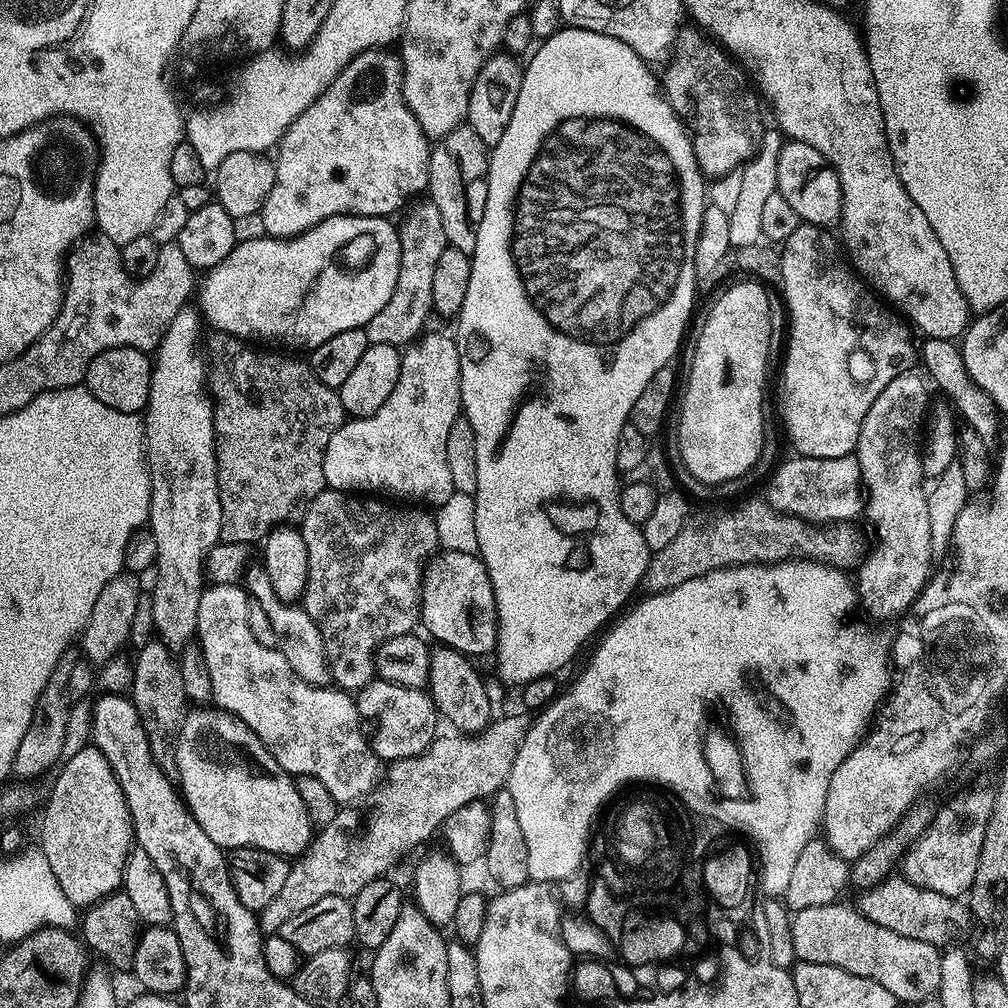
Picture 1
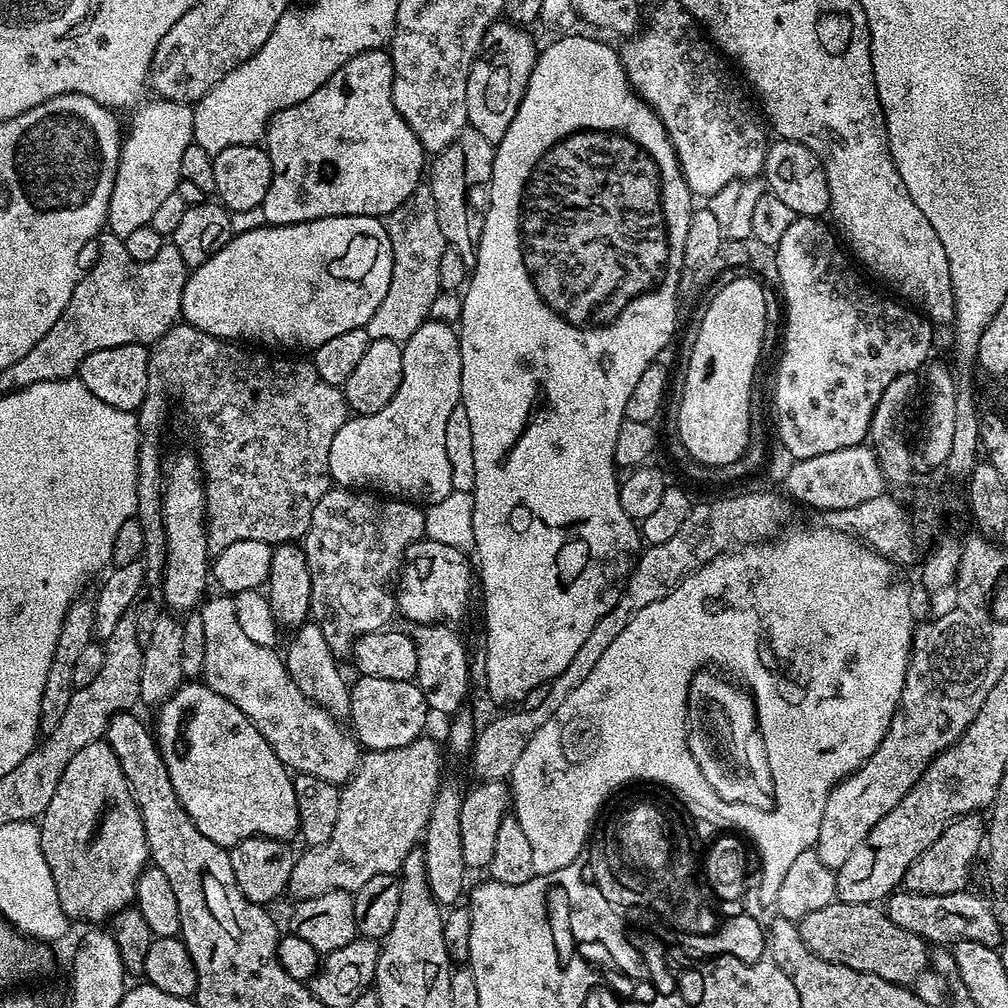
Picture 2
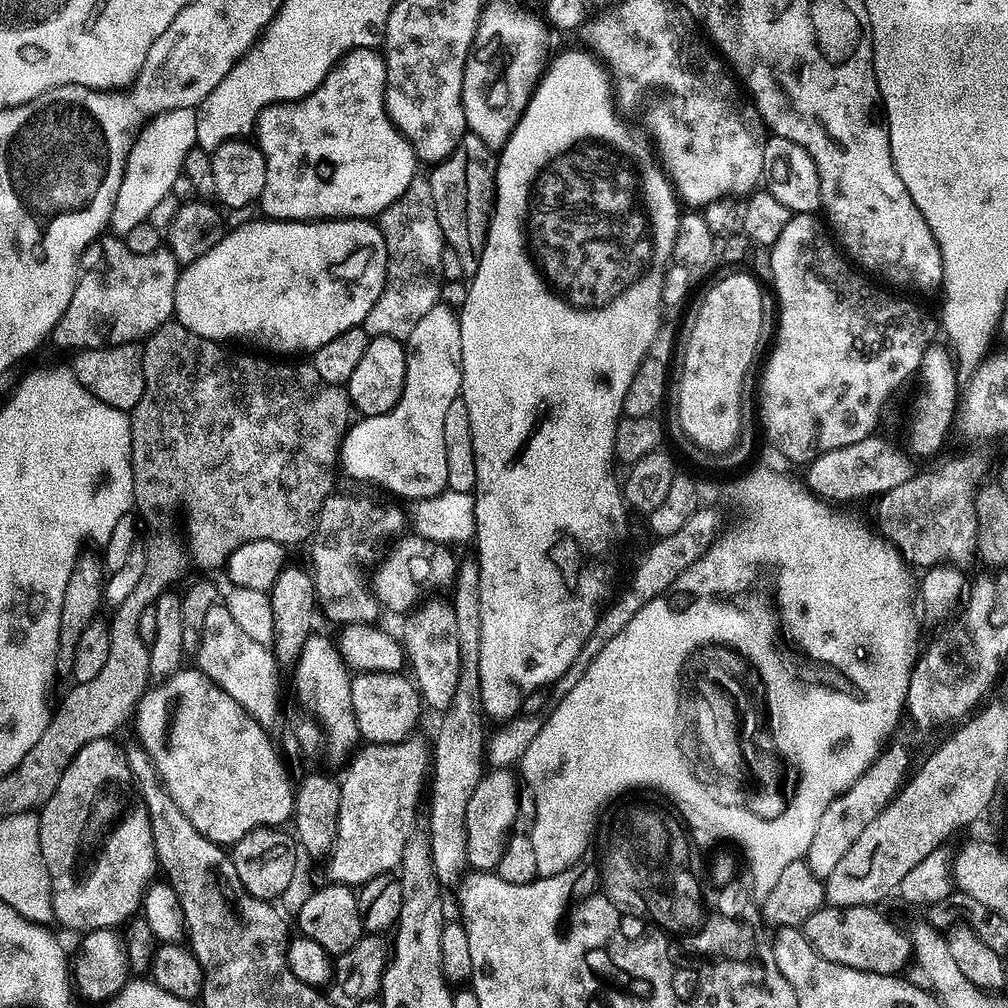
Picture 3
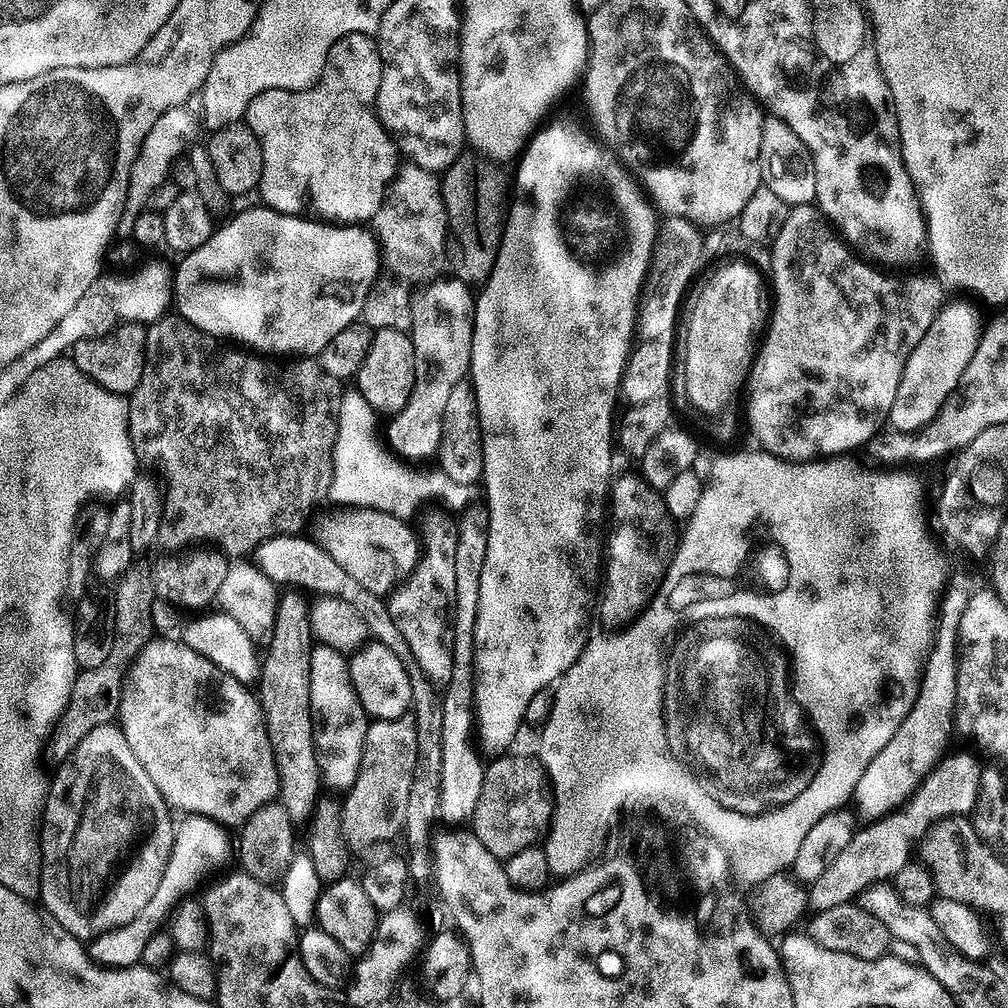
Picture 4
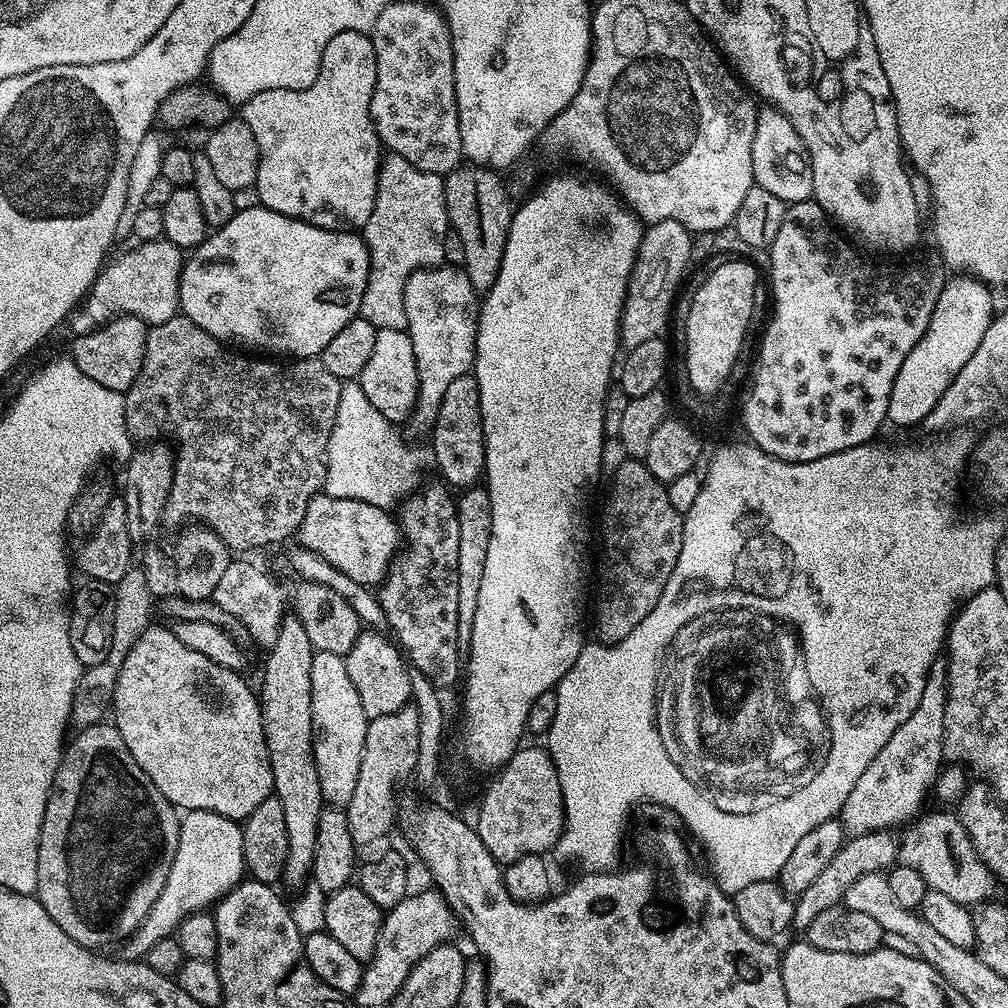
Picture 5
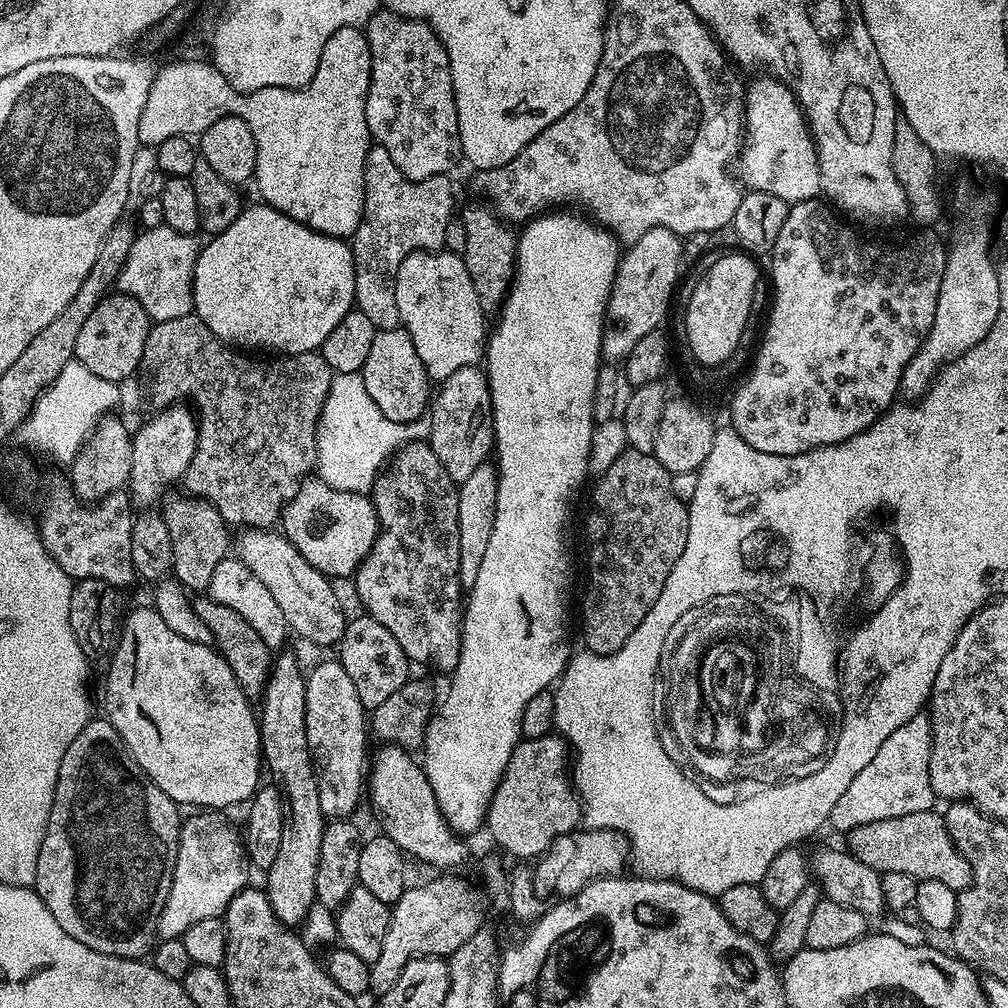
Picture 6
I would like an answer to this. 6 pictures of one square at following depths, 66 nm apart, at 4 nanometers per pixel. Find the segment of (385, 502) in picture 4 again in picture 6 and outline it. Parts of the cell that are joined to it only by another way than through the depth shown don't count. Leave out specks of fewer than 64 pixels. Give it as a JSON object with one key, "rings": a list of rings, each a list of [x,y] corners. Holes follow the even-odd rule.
{"rings":[[[360,372],[335,373],[316,427],[316,468],[319,479],[334,486],[334,490],[367,493],[396,449],[403,448],[413,440],[421,439],[425,432],[426,424],[423,419],[413,420],[411,424],[390,422],[390,418],[386,418],[386,414],[378,410],[374,398],[370,398],[370,393],[366,391],[366,382]]]}

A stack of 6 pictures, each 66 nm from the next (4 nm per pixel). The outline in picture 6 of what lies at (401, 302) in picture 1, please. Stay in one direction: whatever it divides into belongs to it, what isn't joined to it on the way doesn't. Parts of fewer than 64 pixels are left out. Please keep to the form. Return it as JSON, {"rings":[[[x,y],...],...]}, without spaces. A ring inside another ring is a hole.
{"rings":[[[369,150],[364,167],[364,213],[360,225],[350,237],[352,257],[356,267],[355,307],[378,330],[401,327],[396,301],[396,272],[404,259],[412,252],[439,252],[444,248],[446,226],[454,218],[452,212],[452,184],[447,175],[431,176],[425,180],[408,180],[391,161],[384,161],[381,155]]]}

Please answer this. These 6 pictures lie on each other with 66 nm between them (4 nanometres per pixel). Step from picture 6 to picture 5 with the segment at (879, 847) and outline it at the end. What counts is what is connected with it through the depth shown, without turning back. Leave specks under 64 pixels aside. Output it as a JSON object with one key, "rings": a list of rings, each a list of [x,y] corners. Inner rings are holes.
{"rings":[[[928,812],[917,824],[911,824],[907,825],[909,828],[905,830],[904,837],[900,836],[898,840],[899,863],[918,870],[931,891],[946,894],[959,904],[979,905],[991,897],[988,895],[992,892],[994,874],[978,854],[966,826],[962,826],[959,815]]]}

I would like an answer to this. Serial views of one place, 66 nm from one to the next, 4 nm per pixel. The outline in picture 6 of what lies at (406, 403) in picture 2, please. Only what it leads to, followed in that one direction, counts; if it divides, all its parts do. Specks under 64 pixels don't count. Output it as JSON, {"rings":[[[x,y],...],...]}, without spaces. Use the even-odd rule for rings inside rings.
{"rings":[[[447,250],[410,253],[396,272],[396,301],[400,323],[404,331],[410,334],[414,350],[418,350],[418,358],[422,358],[429,381],[443,381],[445,376],[454,374],[454,370],[471,368],[485,359],[486,313],[474,290],[474,282],[470,282],[470,274],[464,265],[463,255]]]}

